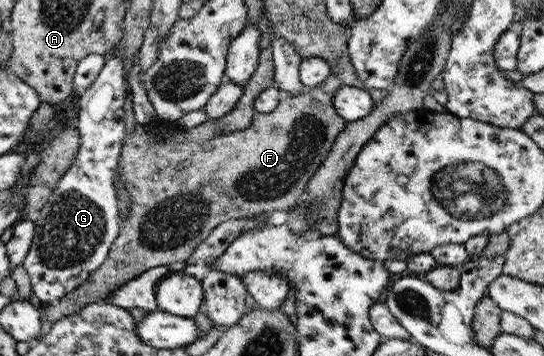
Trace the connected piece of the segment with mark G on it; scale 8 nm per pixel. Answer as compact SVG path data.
M118 43L106 55L106 61L100 69L100 73L94 78L90 87L84 89L80 95L75 126L80 135L78 152L76 152L72 164L69 164L53 186L48 200L38 212L39 216L34 223L35 233L30 248L21 262L30 281L33 300L38 304L54 303L61 296L82 284L88 275L104 262L109 246L119 233L118 204L120 202L117 199L112 180L125 136L122 106L127 92L124 88L124 80L122 80L123 58L119 55L121 52L116 49L118 49Z

